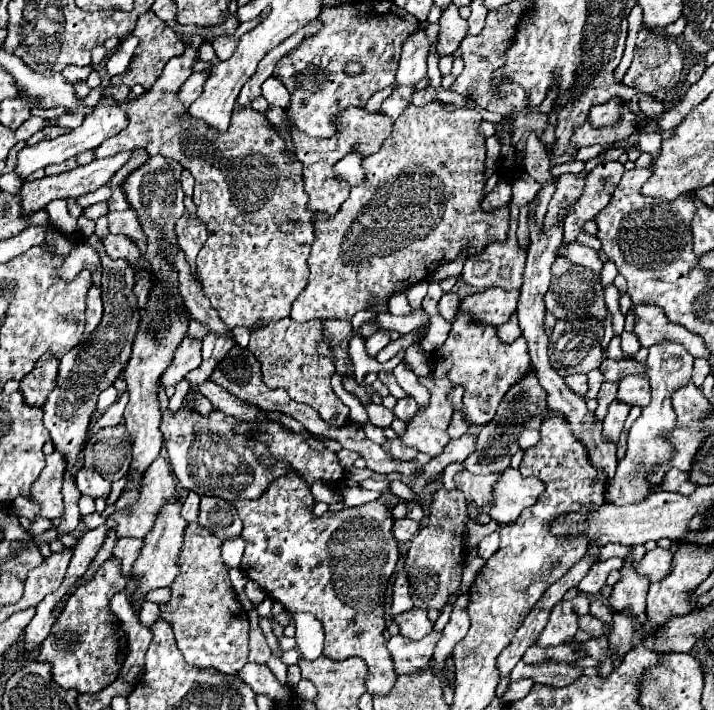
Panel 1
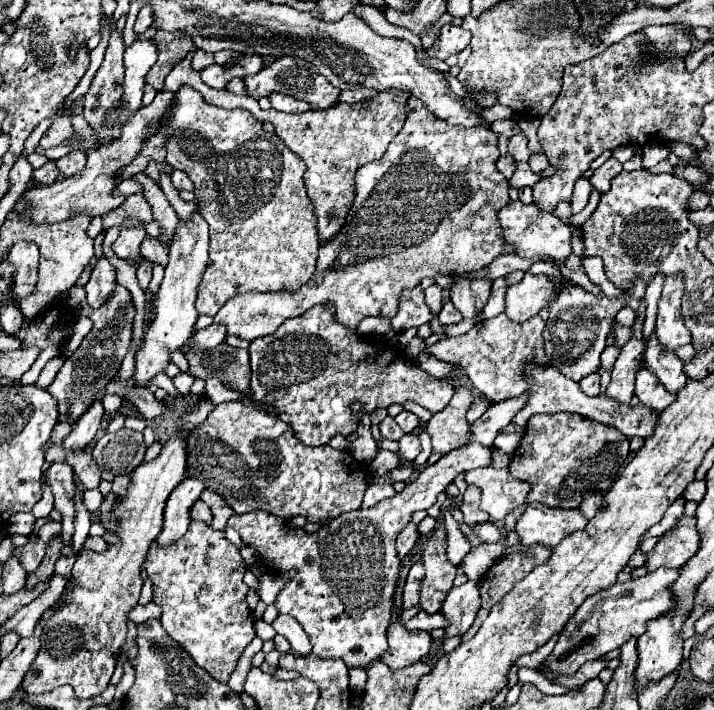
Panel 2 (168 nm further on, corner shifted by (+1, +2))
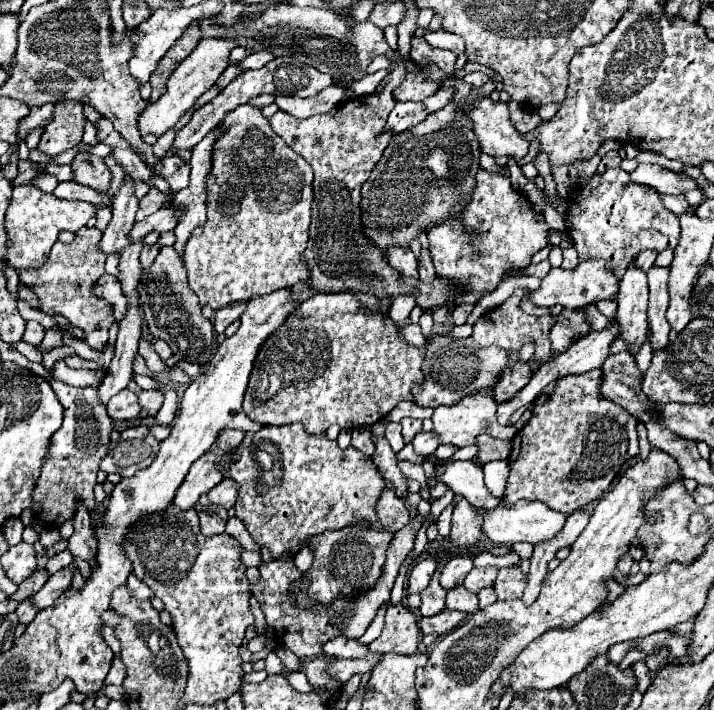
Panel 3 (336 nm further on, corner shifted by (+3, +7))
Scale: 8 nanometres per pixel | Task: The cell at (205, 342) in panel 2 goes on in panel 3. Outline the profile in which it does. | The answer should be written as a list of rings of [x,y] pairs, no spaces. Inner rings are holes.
[[[237,303],[237,305],[227,305],[227,307],[219,309],[215,313],[215,333],[217,335],[223,333],[229,323],[233,323],[235,319],[239,319],[241,313],[243,313],[243,307],[245,307],[245,303]]]

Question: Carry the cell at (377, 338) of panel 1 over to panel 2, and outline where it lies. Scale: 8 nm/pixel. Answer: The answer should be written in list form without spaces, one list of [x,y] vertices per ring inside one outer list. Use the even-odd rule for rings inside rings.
[[[421,286],[415,288],[407,288],[401,292],[401,300],[399,300],[399,310],[397,314],[391,318],[393,328],[397,332],[407,330],[411,326],[421,326],[433,320],[433,312],[429,310],[429,306],[425,304],[425,294]]]

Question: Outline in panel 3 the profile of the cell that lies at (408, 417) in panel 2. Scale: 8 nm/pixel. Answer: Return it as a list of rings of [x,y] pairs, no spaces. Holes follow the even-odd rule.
[[[405,417],[405,419],[401,419],[401,425],[403,425],[403,439],[405,439],[407,443],[413,439],[415,433],[421,431],[421,421],[419,421],[419,419]]]

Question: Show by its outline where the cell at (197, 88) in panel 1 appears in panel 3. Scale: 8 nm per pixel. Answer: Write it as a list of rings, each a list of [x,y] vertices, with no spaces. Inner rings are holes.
[[[259,51],[259,53],[247,55],[243,61],[237,63],[237,67],[241,67],[241,69],[259,69],[259,67],[263,67],[267,61],[271,61],[271,59],[273,59],[273,55],[271,55],[269,51]]]

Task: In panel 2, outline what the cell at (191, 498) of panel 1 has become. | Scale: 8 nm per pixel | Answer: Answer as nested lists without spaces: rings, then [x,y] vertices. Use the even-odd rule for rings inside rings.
[[[197,500],[195,506],[191,508],[191,518],[193,518],[193,520],[199,520],[199,522],[203,522],[203,524],[207,524],[207,526],[211,526],[213,514],[211,514],[211,508],[203,504],[203,500]]]

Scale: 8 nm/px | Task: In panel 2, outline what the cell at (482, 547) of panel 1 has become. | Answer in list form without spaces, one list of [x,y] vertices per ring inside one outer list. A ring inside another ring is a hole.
[[[483,544],[477,548],[471,548],[471,552],[463,558],[461,570],[469,580],[479,580],[485,576],[485,572],[493,566],[493,558],[501,556],[505,548],[501,544]]]

